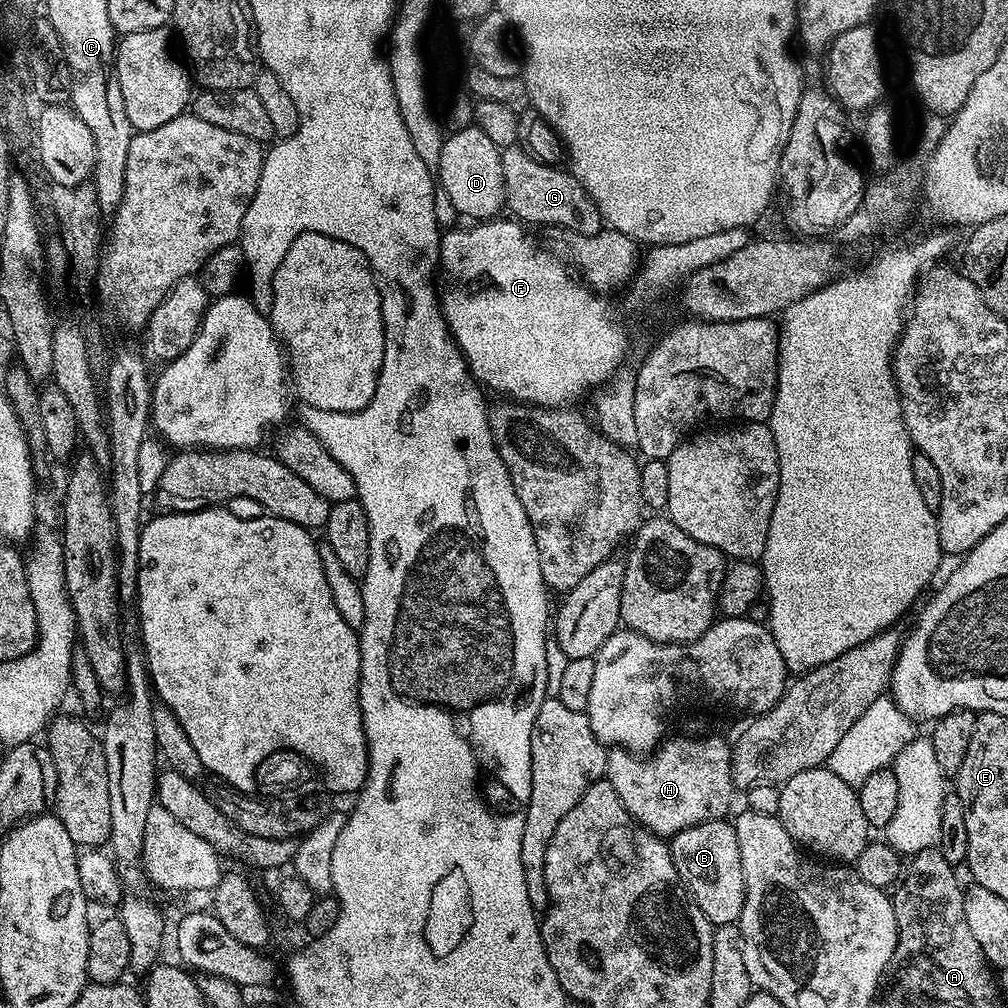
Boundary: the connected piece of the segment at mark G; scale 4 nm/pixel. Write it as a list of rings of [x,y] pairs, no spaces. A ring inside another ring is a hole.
[[[520,146],[503,149],[500,157],[502,178],[506,182],[506,208],[515,219],[528,226],[545,224],[548,228],[565,228],[568,234],[577,236],[593,236],[605,227],[605,217],[580,179],[567,167],[538,162]]]

